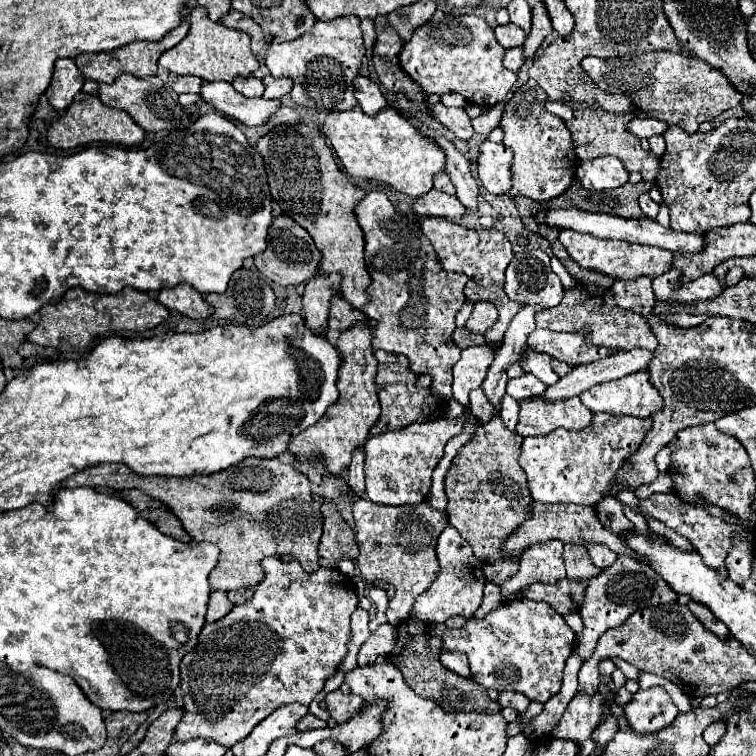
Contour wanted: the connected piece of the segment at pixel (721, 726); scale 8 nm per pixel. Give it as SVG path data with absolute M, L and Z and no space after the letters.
M719 720L719 722L713 722L713 724L709 724L709 726L707 726L707 730L703 732L703 738L705 738L705 742L707 742L709 746L715 746L715 742L723 738L723 734L725 734L725 728L727 728L727 722L725 722L725 720Z

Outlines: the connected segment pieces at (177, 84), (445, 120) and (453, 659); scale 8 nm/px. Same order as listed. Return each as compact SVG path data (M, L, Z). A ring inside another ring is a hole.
M181 76L181 78L177 78L177 80L173 82L171 88L173 88L173 92L177 92L177 94L183 94L183 92L199 92L201 84L203 84L203 80L195 78L195 76Z
M435 104L431 108L431 114L437 122L441 122L447 130L451 130L455 134L455 138L469 142L473 136L473 126L471 126L471 118L467 116L467 112L463 108L443 108L443 104Z
M445 650L441 652L441 664L449 670L453 670L455 674L461 674L461 676L469 676L469 664L467 664L467 656L463 652L457 652L457 650Z

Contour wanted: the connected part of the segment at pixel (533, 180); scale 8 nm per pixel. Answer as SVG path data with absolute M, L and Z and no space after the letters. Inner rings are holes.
M527 80L521 88L515 90L513 98L505 106L501 128L505 132L503 144L513 152L513 168L511 168L513 170L513 186L507 192L507 196L511 196L511 198L527 196L527 198L539 200L539 202L551 200L571 186L573 174L579 166L579 158L575 156L575 150L571 144L571 132L567 132L565 122L561 118L557 118L545 110L545 100L547 100L547 94L543 92L543 88L539 84L535 84L535 80Z

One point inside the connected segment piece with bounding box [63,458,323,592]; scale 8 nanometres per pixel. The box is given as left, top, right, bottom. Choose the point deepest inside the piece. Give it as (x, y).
(259, 508)

